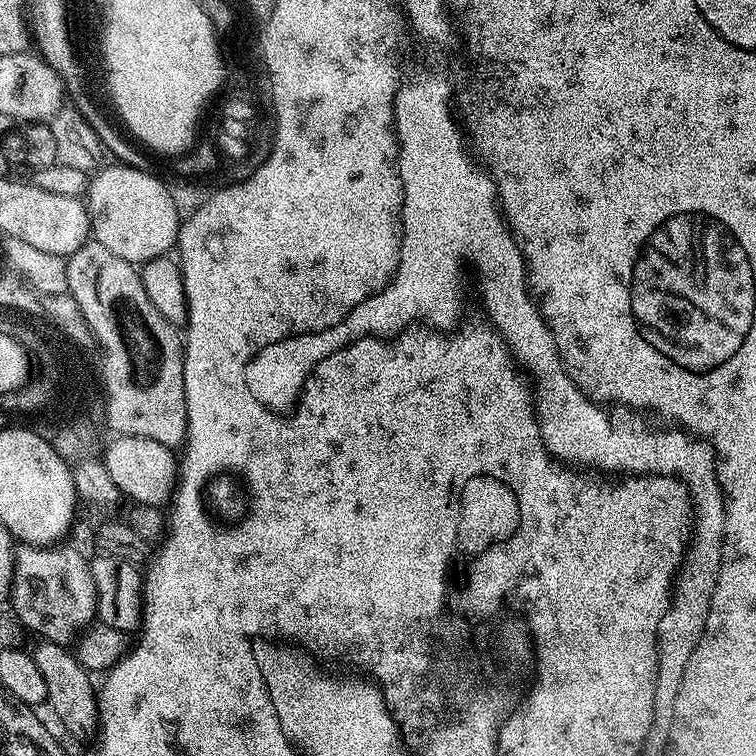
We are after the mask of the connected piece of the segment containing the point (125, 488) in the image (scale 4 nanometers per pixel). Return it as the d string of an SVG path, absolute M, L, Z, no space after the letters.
M117 435L115 438L116 440L112 440L108 444L108 449L104 452L104 464L102 460L102 472L103 475L108 476L109 480L111 480L114 484L114 486L117 487L117 490L119 492L119 495L121 497L126 498L126 496L129 496L129 501L131 501L132 504L145 504L146 506L150 506L151 508L159 508L163 509L165 505L171 501L175 490L176 490L176 481L178 479L178 456L173 449L167 448L166 446L162 446L162 442L154 442L154 438L142 438L141 436L122 436Z

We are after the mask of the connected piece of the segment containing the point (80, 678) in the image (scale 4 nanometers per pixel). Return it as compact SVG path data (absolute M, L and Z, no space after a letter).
M41 639L39 643L37 648L31 649L31 654L42 678L46 678L47 707L52 707L52 712L60 719L61 726L74 739L84 740L88 735L91 737L97 731L100 719L98 688L93 677L77 662L75 655L65 645L46 639Z

